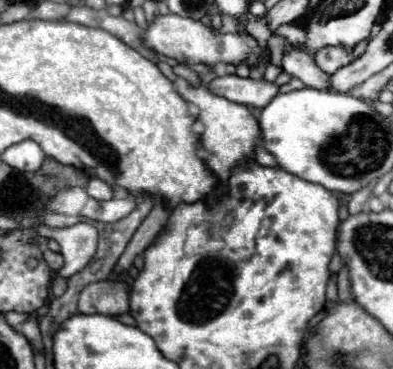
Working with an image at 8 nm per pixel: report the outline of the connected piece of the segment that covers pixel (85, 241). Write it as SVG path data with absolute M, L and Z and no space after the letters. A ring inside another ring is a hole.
M77 223L77 225L71 225L71 227L63 227L63 229L51 229L51 227L43 225L43 227L37 227L37 231L43 237L51 237L51 239L59 241L61 253L65 257L69 257L69 259L65 259L67 263L63 265L63 269L57 273L61 277L75 275L95 255L97 229L91 223Z

